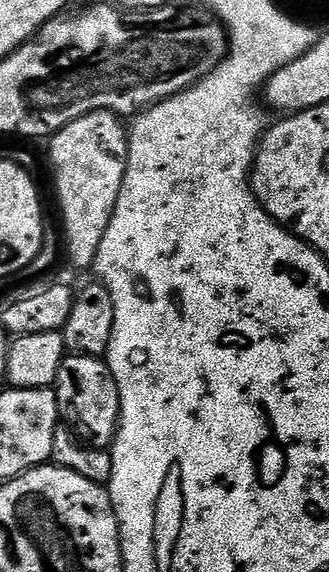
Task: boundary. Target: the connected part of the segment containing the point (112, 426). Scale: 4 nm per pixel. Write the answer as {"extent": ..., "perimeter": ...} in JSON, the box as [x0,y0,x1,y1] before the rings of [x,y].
{"extent":[54,354,121,449],"perimeter":[[[74,354],[64,356],[54,387],[54,394],[59,399],[62,423],[84,444],[92,448],[106,449],[114,441],[115,431],[119,429],[119,411],[121,410],[117,382],[113,378],[106,359]]]}

